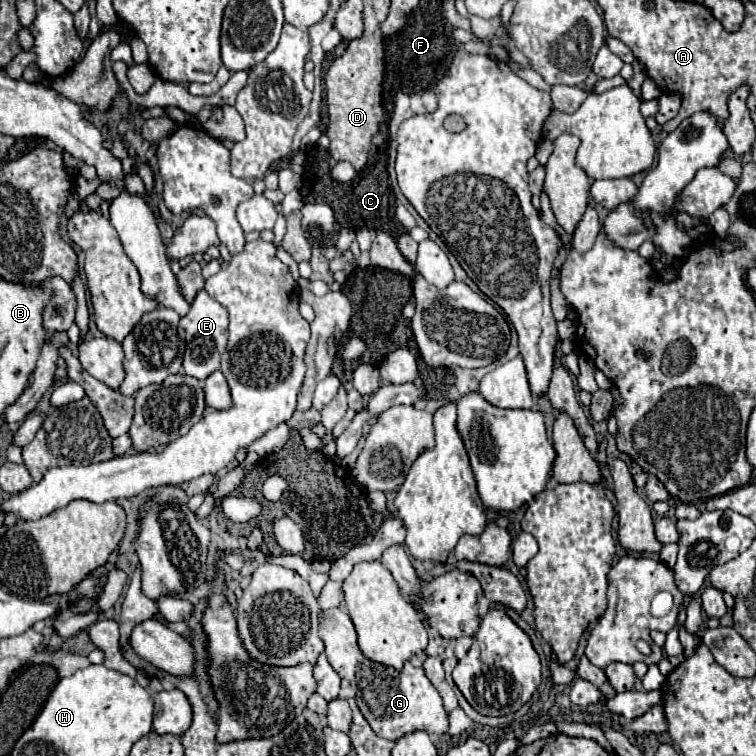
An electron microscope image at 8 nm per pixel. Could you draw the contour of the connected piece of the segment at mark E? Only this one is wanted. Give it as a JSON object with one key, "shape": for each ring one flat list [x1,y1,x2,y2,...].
{"shape":[[201,289,201,291,197,291,189,313,185,317,181,317,179,325,185,331,185,343,187,343,185,355,183,355,185,375,197,377,197,379,207,379,213,371,219,369,219,357,227,345,227,325,229,325,227,309,221,303,217,303,213,297,209,297,205,289]]}

